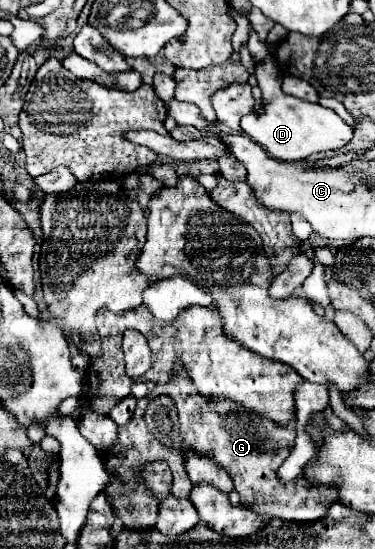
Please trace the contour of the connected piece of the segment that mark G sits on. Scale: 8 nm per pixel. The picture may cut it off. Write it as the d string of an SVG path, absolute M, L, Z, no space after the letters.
M180 362L176 364L176 376L168 384L158 384L156 392L158 396L166 394L174 400L180 418L180 436L186 446L226 468L244 508L272 518L312 522L324 518L326 512L316 510L316 506L308 506L308 502L336 502L336 490L332 488L310 486L302 478L288 482L286 486L278 482L276 470L288 458L294 446L294 424L274 424L272 420L252 414L230 400L206 400L194 390L192 380L188 380L188 374L182 370Z

